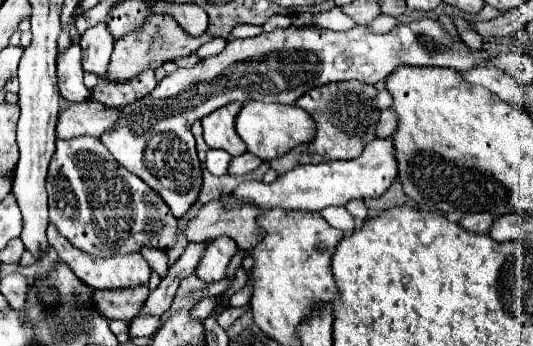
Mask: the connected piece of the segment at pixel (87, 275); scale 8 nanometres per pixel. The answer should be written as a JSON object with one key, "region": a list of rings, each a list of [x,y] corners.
{"region":[[[53,225],[47,227],[47,239],[49,239],[49,245],[53,249],[57,249],[59,257],[73,269],[73,273],[85,285],[89,285],[93,289],[127,289],[127,287],[137,287],[137,285],[147,285],[149,283],[151,267],[147,265],[147,261],[143,259],[141,253],[129,253],[129,255],[113,255],[113,257],[105,257],[105,259],[93,259],[85,251],[79,251],[75,247],[71,247],[69,243],[65,243],[65,237],[61,237]]]}

